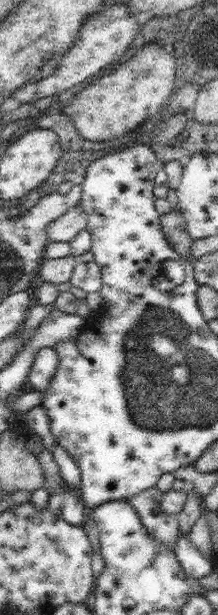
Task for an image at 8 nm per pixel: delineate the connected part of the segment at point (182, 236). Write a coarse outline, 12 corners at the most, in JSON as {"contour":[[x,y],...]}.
{"contour":[[171,209],[161,215],[161,226],[170,245],[189,257],[195,239],[185,217]]}

